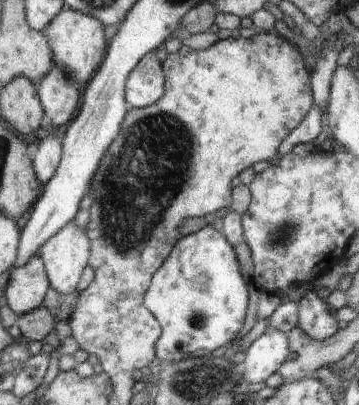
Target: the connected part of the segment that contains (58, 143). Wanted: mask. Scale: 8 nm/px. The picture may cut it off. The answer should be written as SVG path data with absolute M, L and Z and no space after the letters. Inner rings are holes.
M49 136L45 140L39 140L34 147L35 174L38 174L39 182L49 182L55 174L62 157L62 139L57 136Z

